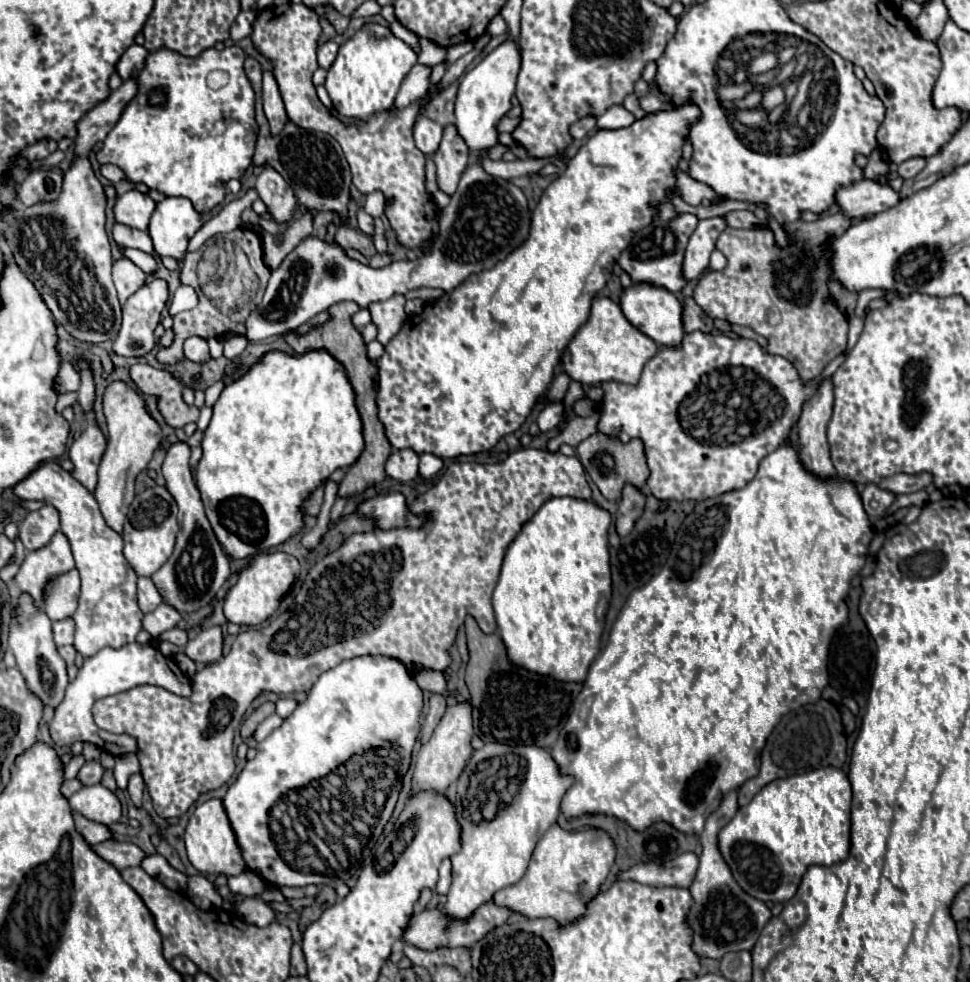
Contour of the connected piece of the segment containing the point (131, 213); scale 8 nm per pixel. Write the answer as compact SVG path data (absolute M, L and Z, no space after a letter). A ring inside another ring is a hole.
M130 190L122 196L118 196L118 202L114 206L116 222L138 228L138 230L146 230L154 208L156 208L156 202L148 194Z

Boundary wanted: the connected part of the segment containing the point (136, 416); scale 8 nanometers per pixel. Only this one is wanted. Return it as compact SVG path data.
M114 382L110 384L110 388L106 388L104 414L108 420L108 446L98 468L98 484L94 490L94 498L98 500L106 524L114 532L122 534L126 512L134 500L136 478L148 466L154 450L160 444L160 426L148 416L142 398L134 390L126 388L122 382Z

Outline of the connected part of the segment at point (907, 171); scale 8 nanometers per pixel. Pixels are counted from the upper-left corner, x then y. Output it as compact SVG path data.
M910 158L898 166L898 174L902 178L914 178L924 168L924 164L926 164L924 158Z

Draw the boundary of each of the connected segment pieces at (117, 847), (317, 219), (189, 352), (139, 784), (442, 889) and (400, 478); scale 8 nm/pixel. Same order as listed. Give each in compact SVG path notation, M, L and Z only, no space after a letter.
M104 840L100 844L94 844L92 850L112 864L116 870L124 870L128 866L138 866L144 858L144 852L134 846L132 842L116 842L116 840Z
M321 211L313 219L312 236L316 236L321 240L325 239L327 233L327 225L333 219L334 213L331 211Z
M190 336L184 340L184 356L190 358L192 362L206 362L210 360L208 354L208 342L200 336Z
M132 774L128 780L128 792L136 808L142 808L142 790L144 790L144 780L140 774Z
M442 862L440 866L440 880L436 884L436 894L446 894L448 888L450 888L450 882L452 882L452 874L450 874L450 862Z
M406 448L406 450L402 450L402 452L394 450L394 452L390 454L390 460L386 462L386 474L388 474L390 478L394 478L396 482L412 482L412 480L418 476L418 454L416 454L416 452L410 452L410 448Z

